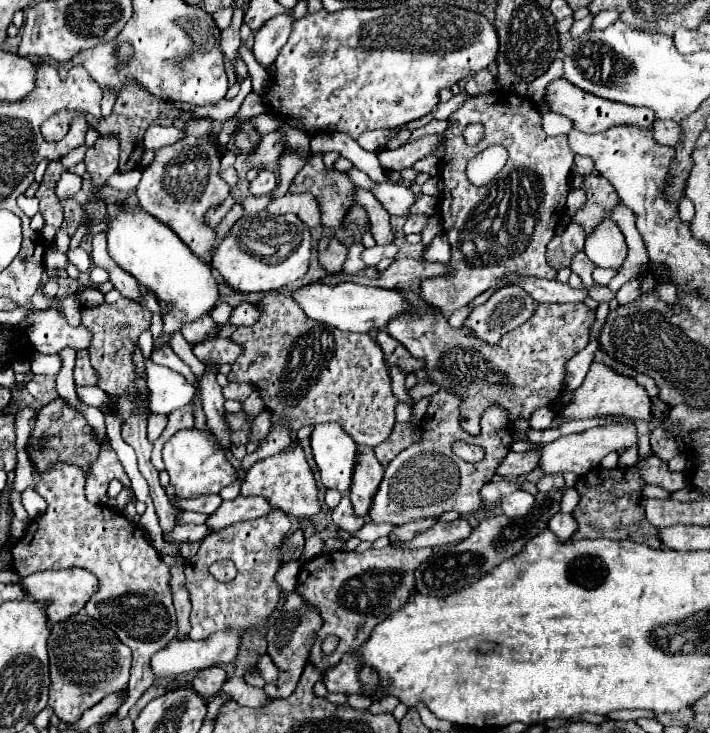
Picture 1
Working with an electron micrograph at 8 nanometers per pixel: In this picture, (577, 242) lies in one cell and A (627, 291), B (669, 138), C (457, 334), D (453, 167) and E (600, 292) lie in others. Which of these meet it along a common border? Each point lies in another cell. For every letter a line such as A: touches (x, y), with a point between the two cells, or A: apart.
A: apart
B: apart
C: apart
D: touches (545, 254)
E: apart

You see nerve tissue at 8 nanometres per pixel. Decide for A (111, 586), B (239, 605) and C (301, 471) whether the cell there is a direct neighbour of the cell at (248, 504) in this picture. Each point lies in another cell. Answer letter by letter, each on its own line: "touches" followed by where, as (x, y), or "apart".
A: apart
B: touches (244, 520)
C: touches (262, 496)

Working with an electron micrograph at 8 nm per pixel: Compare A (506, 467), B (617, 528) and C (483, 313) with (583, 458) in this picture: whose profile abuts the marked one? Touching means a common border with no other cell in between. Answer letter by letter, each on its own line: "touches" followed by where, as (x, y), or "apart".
A: touches (539, 459)
B: touches (588, 471)
C: apart

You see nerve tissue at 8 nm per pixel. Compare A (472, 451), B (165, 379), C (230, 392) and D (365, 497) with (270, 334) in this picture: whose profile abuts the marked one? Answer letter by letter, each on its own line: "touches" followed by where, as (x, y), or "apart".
A: apart
B: apart
C: touches (241, 382)
D: touches (366, 446)

